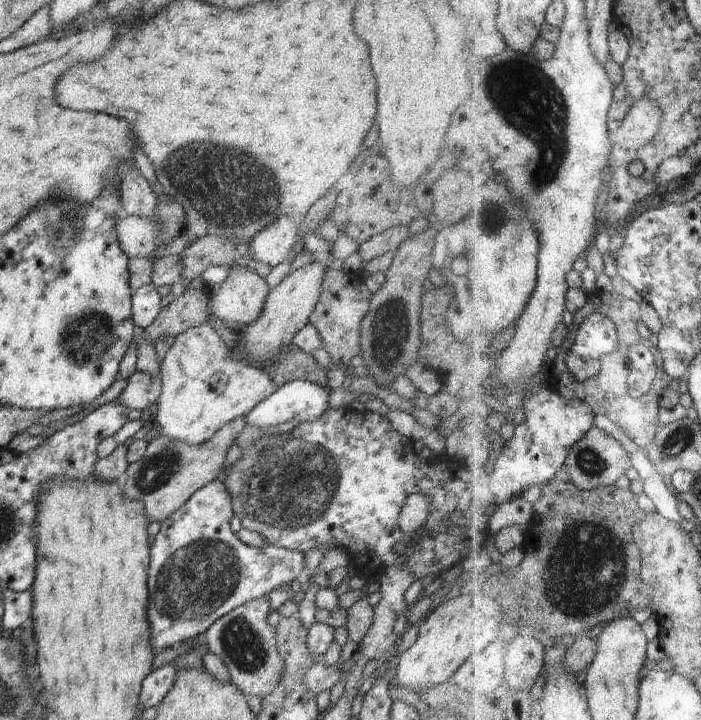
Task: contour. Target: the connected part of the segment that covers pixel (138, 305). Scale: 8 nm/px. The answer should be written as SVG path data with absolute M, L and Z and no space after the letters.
M153 285L142 286L131 296L131 316L135 326L146 329L160 315L162 298Z

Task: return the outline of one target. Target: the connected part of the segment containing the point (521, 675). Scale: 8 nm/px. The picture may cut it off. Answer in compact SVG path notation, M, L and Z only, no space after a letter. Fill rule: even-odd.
M517 634L507 653L506 689L529 693L545 670L545 644L534 636Z

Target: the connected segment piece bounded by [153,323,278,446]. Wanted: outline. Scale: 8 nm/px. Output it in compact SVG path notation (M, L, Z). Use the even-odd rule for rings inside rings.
M212 323L193 327L175 337L174 345L160 362L161 392L156 404L158 412L154 416L157 432L170 440L176 440L189 446L199 446L214 438L220 428L228 422L253 410L262 400L269 398L278 388L258 365L250 365L232 358L231 350L212 328Z

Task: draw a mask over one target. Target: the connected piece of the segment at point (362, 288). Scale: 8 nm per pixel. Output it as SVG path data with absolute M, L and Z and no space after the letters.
M327 270L322 284L321 298L309 319L323 341L323 349L331 357L331 367L349 370L351 359L361 354L360 328L368 313L371 297L360 273Z

